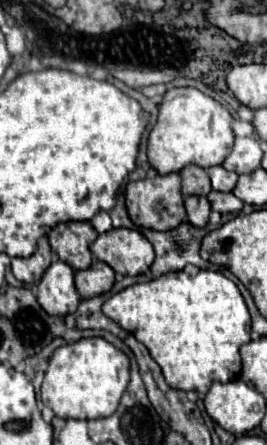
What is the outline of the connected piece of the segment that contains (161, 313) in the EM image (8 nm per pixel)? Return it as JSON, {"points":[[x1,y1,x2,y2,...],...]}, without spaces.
{"points":[[174,271,146,283,130,285,104,301,102,311,112,321,120,323,124,331,132,333,140,343,146,345,152,359,160,365,168,385,174,389,206,395,214,381,228,383,236,379,242,369,238,349,250,341,250,313,238,287,218,271,198,271,196,275]]}

